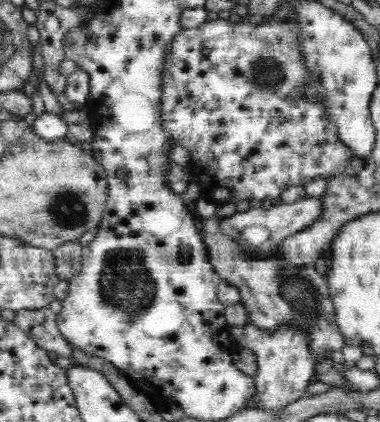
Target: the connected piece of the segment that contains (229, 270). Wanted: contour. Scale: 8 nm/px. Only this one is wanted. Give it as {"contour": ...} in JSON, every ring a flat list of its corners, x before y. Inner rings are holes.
{"contour":[[217,216,206,218,204,229,200,232,204,233,204,243,210,249,209,262,221,281,229,283,240,292,240,303,246,309,251,325,266,332,274,332,276,327,288,321,302,325,313,341,316,366,323,357,331,355,333,351,341,351,347,345,336,324,335,306,330,297,327,276,320,274,315,264,282,267,278,259,271,256,270,259,264,259,264,255,260,255,260,261,252,261,242,255,244,249,240,249,239,242,221,232]]}

